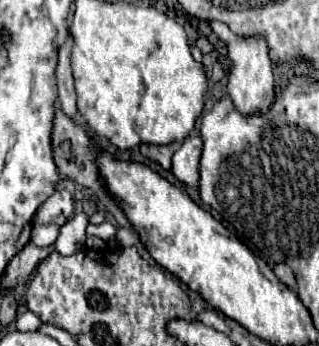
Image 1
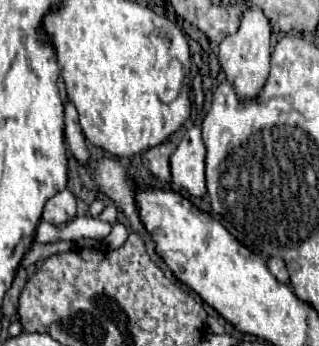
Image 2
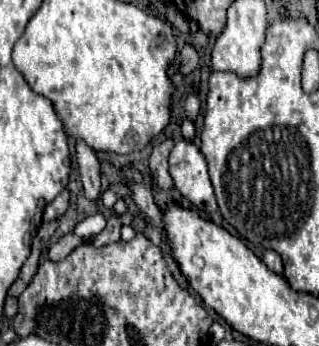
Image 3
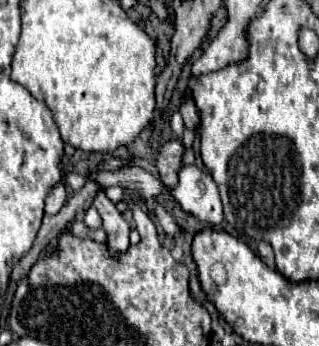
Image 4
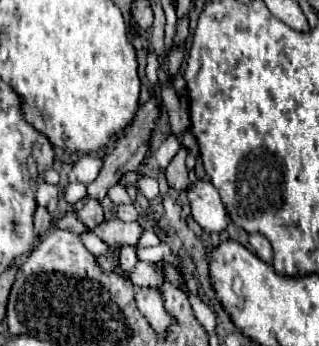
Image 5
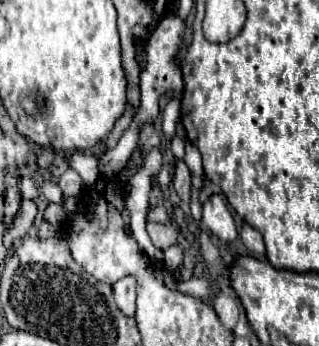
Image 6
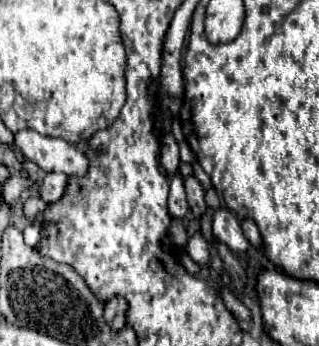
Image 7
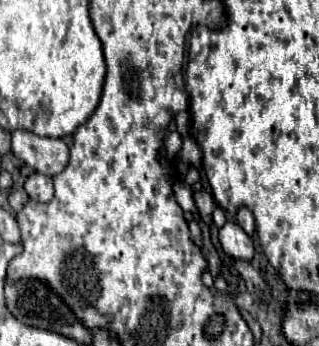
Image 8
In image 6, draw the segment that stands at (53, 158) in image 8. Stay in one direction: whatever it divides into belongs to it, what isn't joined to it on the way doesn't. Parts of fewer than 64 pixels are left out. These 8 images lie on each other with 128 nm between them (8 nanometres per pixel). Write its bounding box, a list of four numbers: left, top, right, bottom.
[70,152,98,184]

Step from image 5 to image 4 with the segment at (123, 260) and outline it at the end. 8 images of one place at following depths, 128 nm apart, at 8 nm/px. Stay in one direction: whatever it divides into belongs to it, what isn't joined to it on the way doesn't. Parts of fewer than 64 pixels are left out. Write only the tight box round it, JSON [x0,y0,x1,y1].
[94,190,130,252]

